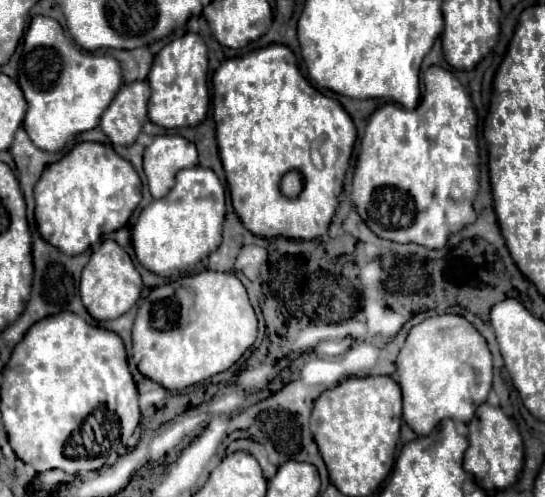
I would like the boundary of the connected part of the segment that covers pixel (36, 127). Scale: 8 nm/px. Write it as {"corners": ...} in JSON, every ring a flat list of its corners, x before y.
{"corners":[[34,16,24,36,18,84,28,100,24,128,30,140,42,150,58,152,76,134,98,126,102,112,122,86,122,74,116,58,80,50,64,36,62,26,54,18]]}

